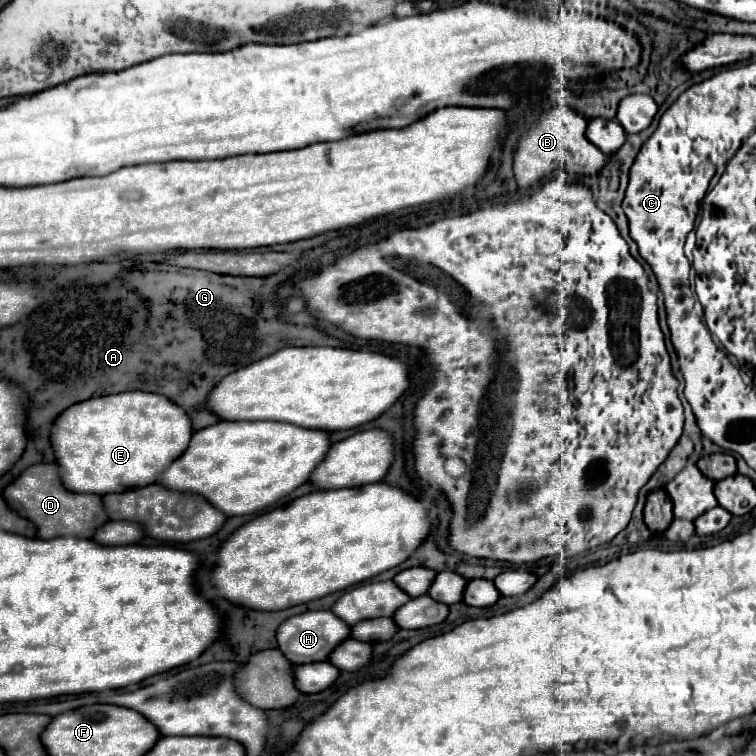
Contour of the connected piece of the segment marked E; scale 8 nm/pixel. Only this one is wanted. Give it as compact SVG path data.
M131 391L131 393L117 393L117 395L95 397L83 403L75 403L57 417L55 427L51 431L51 443L55 447L55 459L61 469L63 485L69 491L79 489L77 493L109 495L157 483L159 475L175 459L179 459L179 455L183 455L187 443L191 441L191 435L193 429L189 415L179 405L171 403L171 399L159 393Z

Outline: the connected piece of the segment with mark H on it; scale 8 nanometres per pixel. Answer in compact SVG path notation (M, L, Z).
M307 611L295 617L289 617L279 629L277 629L277 643L279 649L287 655L291 663L315 663L325 661L331 651L341 645L345 639L349 639L351 627L343 623L333 611Z

